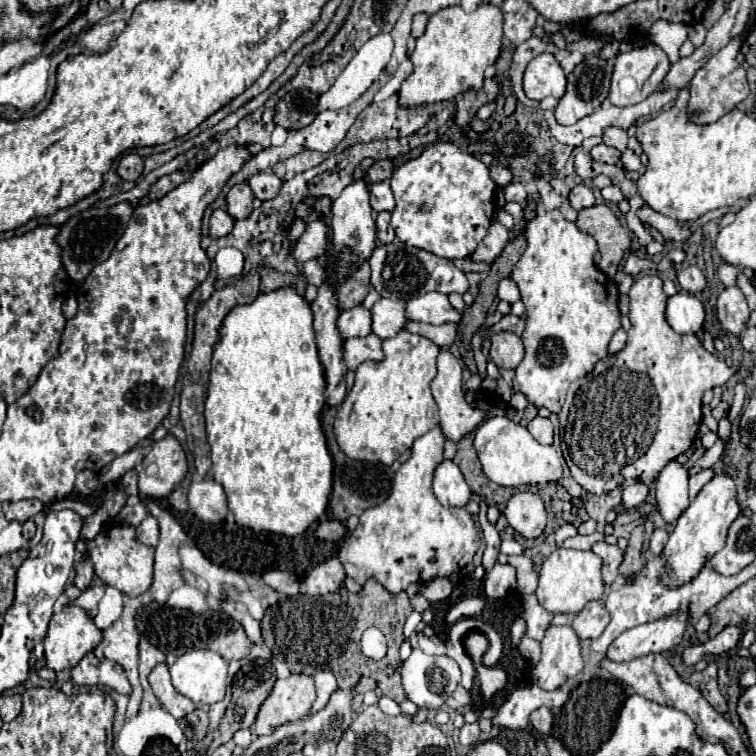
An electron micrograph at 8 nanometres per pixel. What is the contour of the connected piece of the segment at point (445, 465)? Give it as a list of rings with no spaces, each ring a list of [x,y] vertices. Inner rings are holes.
[[[442,461],[434,473],[434,495],[444,507],[466,507],[472,491],[452,461]]]

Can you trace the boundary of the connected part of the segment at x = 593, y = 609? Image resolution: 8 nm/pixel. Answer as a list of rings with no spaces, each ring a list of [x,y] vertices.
[[[590,601],[574,619],[572,619],[572,627],[578,633],[580,639],[596,639],[602,635],[602,631],[606,629],[610,621],[608,611],[604,609],[604,605],[600,601]]]

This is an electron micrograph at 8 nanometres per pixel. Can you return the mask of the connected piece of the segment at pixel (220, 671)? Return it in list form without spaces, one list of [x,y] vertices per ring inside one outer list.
[[[208,649],[186,651],[170,667],[172,685],[194,703],[216,703],[226,693],[228,661]]]

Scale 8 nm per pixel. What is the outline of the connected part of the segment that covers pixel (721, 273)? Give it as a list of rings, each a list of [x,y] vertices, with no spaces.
[[[722,263],[720,269],[718,269],[718,277],[720,277],[720,281],[722,281],[726,287],[736,285],[738,273],[740,273],[740,269],[736,269],[734,265],[728,265],[728,263]]]

